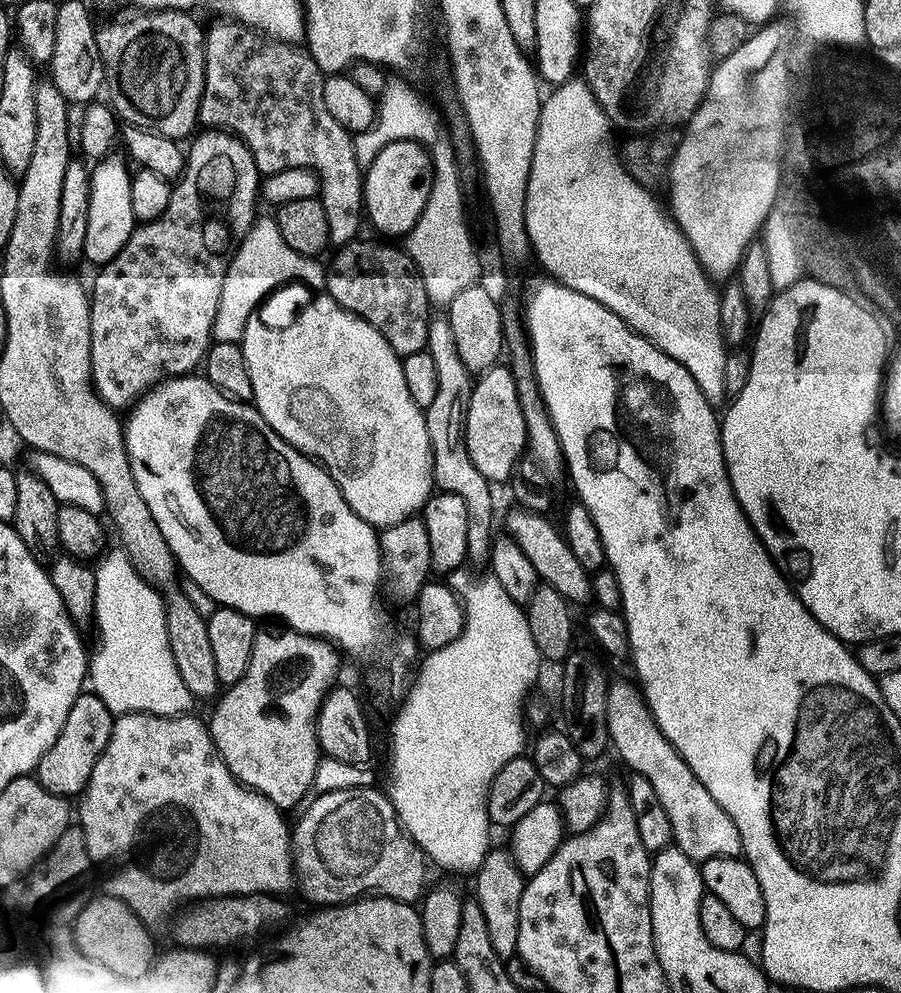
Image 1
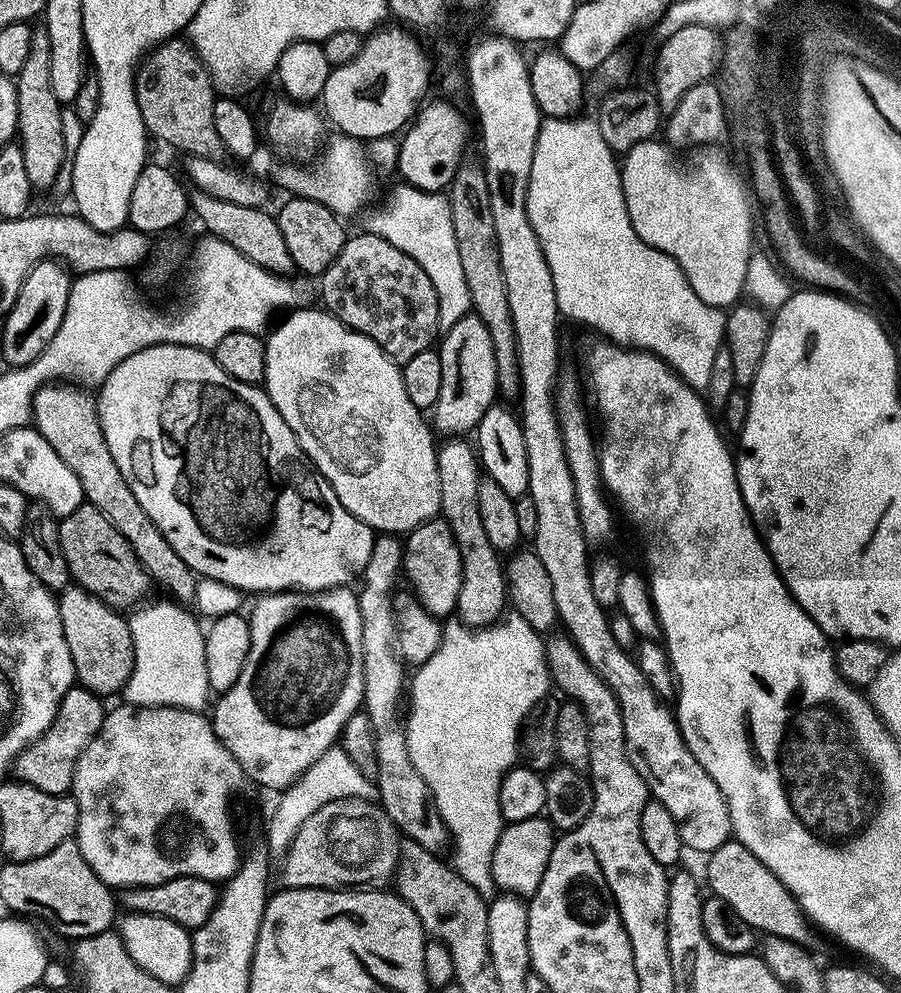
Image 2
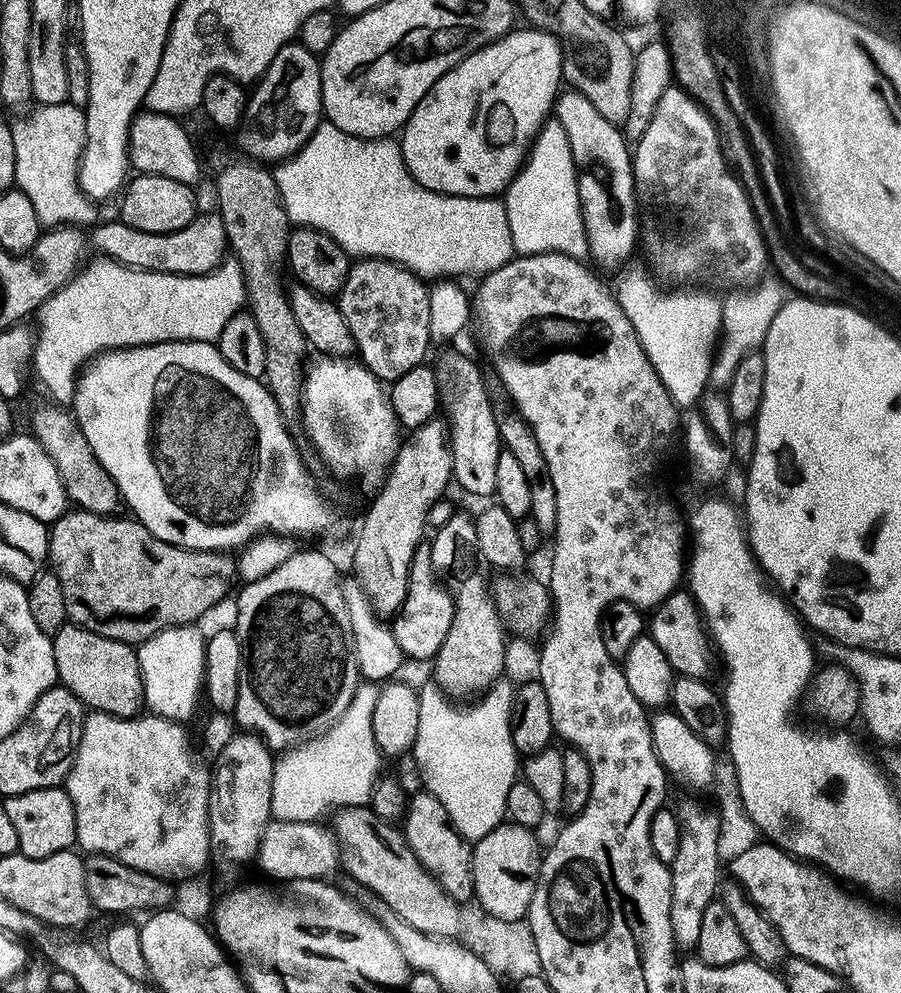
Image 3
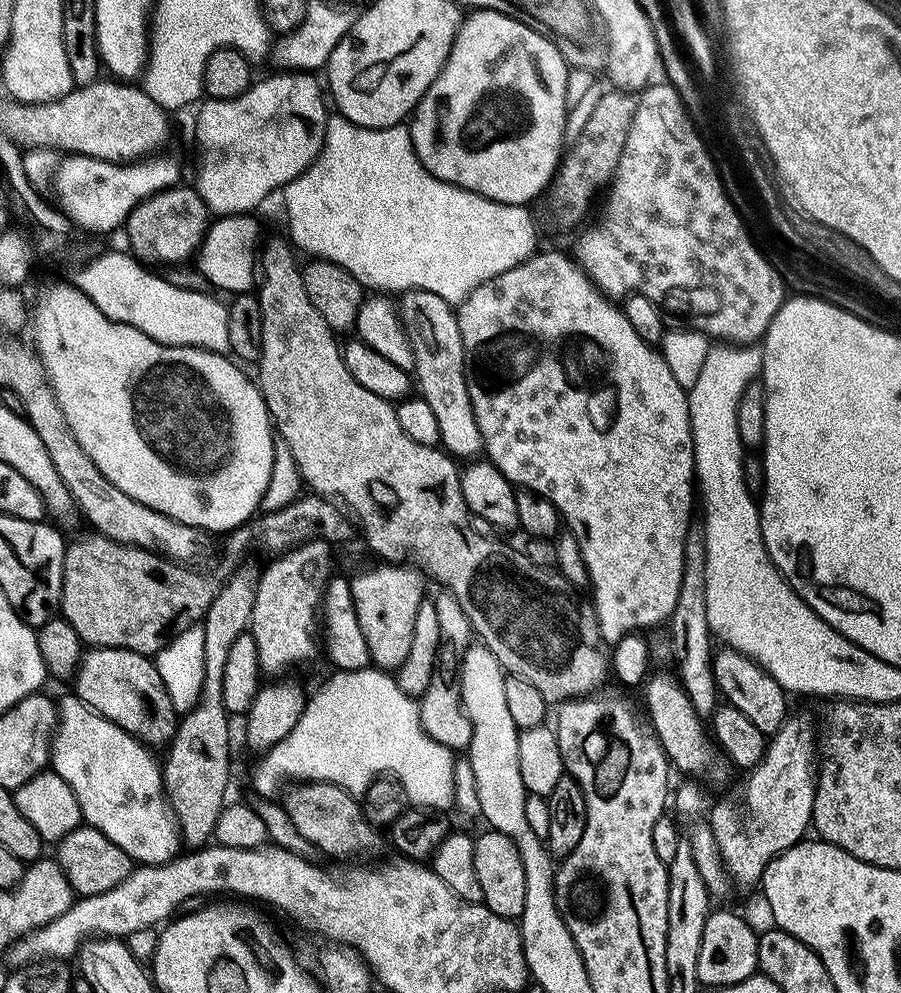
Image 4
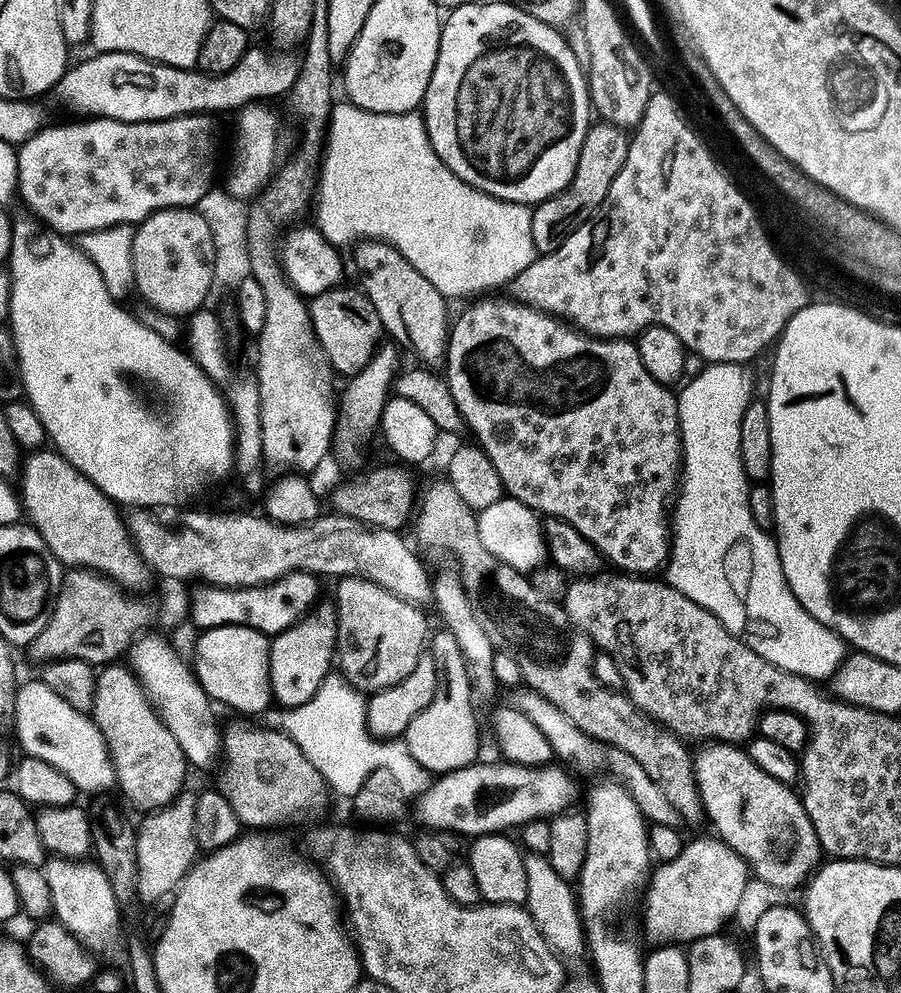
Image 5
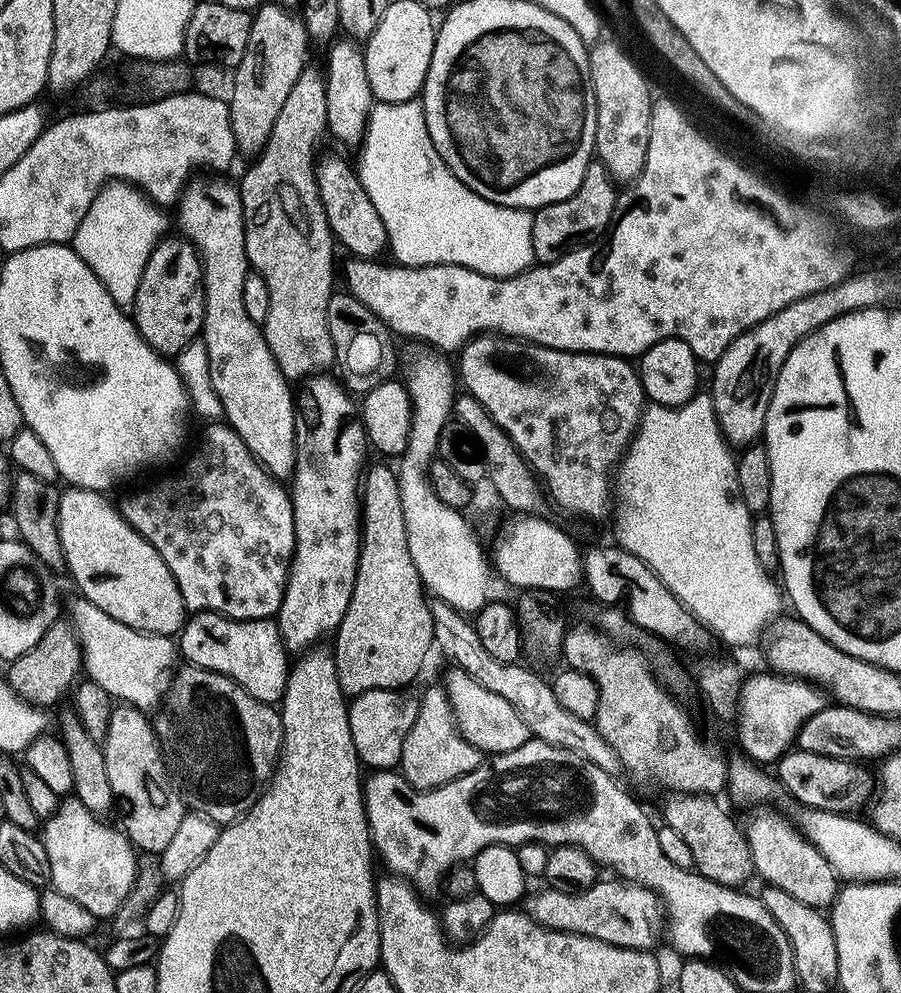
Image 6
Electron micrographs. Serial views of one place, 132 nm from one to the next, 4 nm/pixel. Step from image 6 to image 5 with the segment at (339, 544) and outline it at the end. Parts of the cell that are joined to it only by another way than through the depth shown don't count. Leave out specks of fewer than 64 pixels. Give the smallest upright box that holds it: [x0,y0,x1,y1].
[270,603,336,709]

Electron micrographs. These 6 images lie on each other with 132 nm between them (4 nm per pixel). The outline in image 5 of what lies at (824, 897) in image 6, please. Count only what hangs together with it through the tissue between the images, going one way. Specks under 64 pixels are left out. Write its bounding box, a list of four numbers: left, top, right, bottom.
[692,742,822,888]

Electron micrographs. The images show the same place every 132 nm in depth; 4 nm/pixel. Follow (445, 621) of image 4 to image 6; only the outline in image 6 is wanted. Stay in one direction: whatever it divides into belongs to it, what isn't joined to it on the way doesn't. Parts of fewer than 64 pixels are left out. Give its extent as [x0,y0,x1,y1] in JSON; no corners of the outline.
[398,682,482,790]

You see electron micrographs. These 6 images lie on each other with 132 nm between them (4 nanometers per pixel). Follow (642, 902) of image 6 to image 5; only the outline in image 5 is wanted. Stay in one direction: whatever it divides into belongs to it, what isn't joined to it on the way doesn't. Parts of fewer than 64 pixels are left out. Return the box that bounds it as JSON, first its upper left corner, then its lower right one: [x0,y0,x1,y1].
[644,835,750,946]

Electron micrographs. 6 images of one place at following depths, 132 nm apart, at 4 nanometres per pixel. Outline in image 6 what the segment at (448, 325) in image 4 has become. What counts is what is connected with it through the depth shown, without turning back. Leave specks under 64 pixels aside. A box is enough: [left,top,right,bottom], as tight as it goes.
[315,156,389,260]

